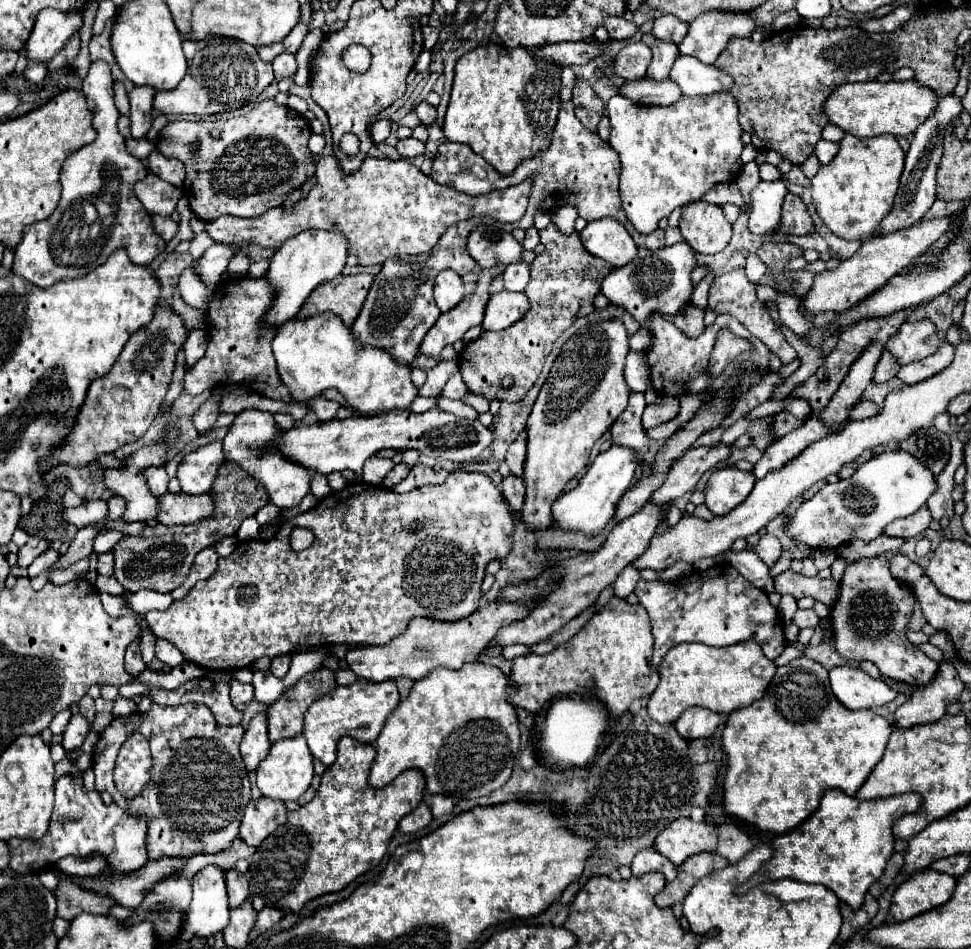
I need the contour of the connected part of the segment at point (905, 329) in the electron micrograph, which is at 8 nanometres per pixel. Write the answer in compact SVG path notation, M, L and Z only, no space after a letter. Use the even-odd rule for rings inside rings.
M920 319L914 323L902 323L898 333L888 339L886 349L898 359L900 365L906 365L936 353L942 345L944 339L938 335L936 325L930 319Z

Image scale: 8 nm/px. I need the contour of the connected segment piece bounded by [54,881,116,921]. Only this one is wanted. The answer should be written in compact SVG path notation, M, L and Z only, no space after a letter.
M60 881L56 891L54 891L58 909L56 915L72 921L76 915L80 913L94 913L94 915L104 915L108 913L108 909L112 905L116 905L114 901L110 901L110 897L106 895L98 895L98 893L90 893L88 889L82 889L78 885L74 885L72 881Z

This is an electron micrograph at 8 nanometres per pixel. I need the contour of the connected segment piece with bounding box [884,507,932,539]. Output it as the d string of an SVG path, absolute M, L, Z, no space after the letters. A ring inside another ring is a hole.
M922 507L922 509L918 509L918 513L912 513L910 517L904 517L904 519L890 523L884 529L884 533L890 535L890 537L902 537L902 539L918 537L928 529L930 521L932 521L932 517L930 517L928 507Z

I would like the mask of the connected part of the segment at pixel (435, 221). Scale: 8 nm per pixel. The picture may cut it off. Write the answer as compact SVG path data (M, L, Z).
M314 155L316 185L306 197L292 207L274 207L260 217L242 219L234 215L218 217L206 223L208 235L224 245L258 245L264 249L280 249L286 239L308 229L342 233L348 239L348 251L358 259L358 265L382 265L390 257L404 257L430 251L450 225L470 217L494 217L502 223L520 221L530 199L534 177L522 183L480 197L462 195L456 189L438 185L406 159L390 161L366 157L354 173L342 171L338 159Z

